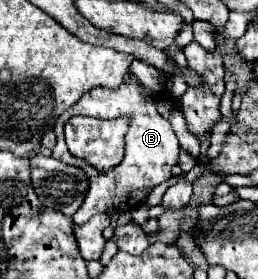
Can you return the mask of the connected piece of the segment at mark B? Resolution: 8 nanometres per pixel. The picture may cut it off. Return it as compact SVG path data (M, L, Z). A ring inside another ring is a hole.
M130 75L116 91L98 87L98 89L92 89L90 93L82 95L82 99L76 105L72 105L66 113L62 113L62 117L58 117L54 133L58 137L58 143L52 151L52 157L60 159L66 165L74 165L74 167L82 169L90 183L84 203L72 217L72 221L76 225L84 225L96 213L114 215L114 213L132 211L136 205L140 205L150 195L150 191L156 185L160 185L172 177L172 167L178 163L178 155L180 155L178 137L174 135L172 125L158 113L154 99L142 97L142 87L136 81L132 81ZM74 115L88 115L88 117L100 117L100 119L116 119L122 115L132 115L132 125L126 133L126 157L124 157L122 165L118 165L114 171L98 173L86 161L76 159L74 155L68 153L66 143L64 143L64 125Z

